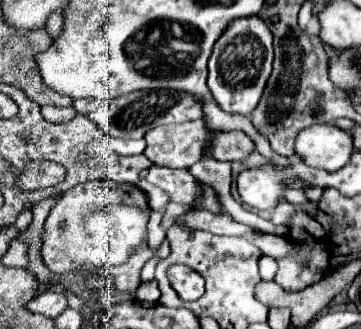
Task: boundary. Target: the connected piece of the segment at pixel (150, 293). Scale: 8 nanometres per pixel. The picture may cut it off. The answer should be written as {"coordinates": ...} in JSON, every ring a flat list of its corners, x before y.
{"coordinates":[[148,281,148,283,140,285,140,291,142,291,142,297,146,301,158,301,160,299,160,289,158,289,156,281]]}

